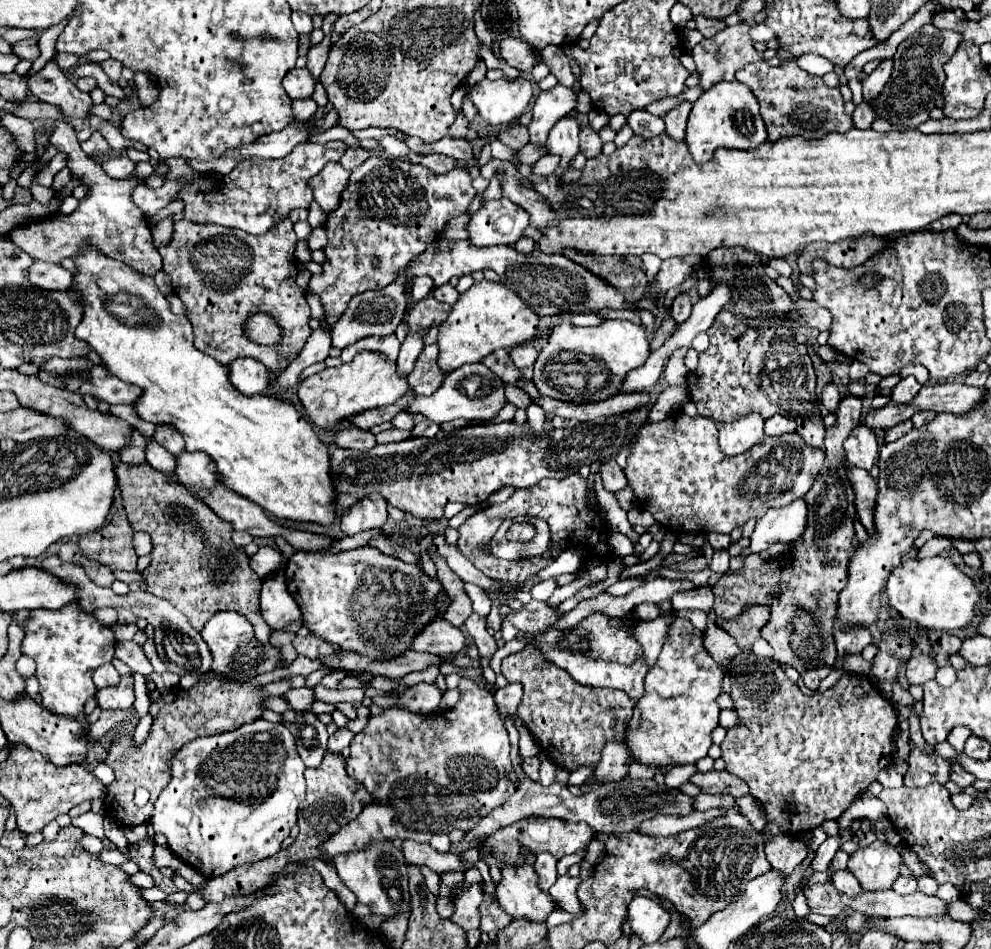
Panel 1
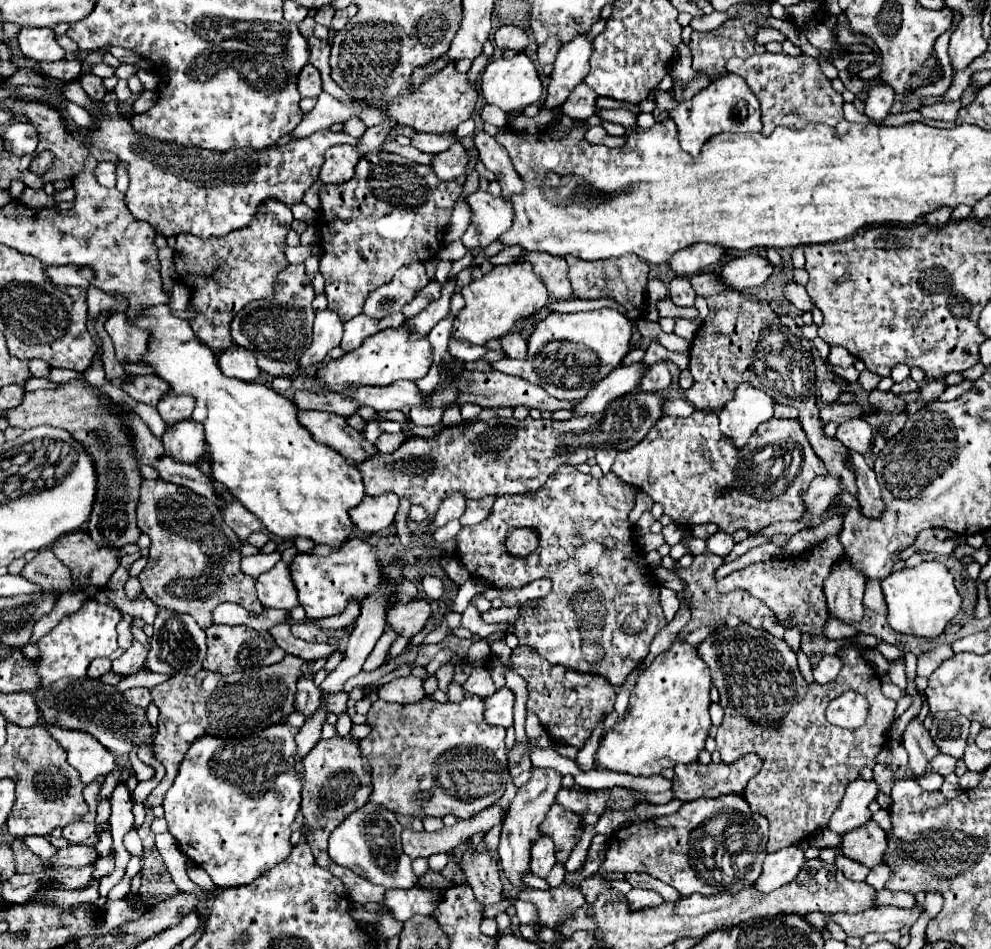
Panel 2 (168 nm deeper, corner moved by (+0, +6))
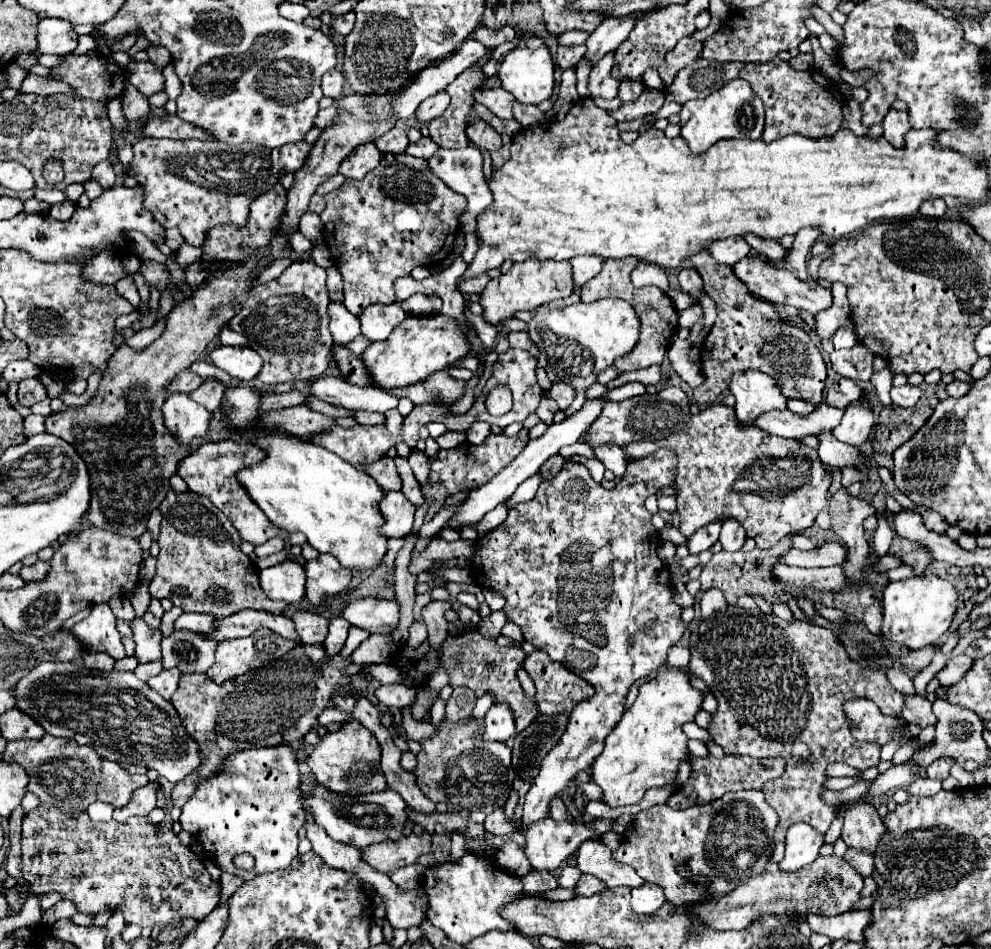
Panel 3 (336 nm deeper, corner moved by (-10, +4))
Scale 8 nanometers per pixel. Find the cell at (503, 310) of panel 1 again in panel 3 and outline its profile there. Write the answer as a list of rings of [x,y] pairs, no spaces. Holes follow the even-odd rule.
[[[526,259],[522,263],[514,263],[508,273],[492,279],[480,295],[480,305],[484,307],[484,319],[498,327],[504,319],[510,319],[516,311],[534,311],[544,303],[568,297],[572,291],[574,279],[570,261]]]

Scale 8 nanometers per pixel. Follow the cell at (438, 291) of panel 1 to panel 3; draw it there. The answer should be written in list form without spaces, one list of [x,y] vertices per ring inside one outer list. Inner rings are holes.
[[[416,293],[416,295],[412,295],[410,299],[402,301],[400,305],[402,305],[402,309],[404,309],[408,315],[432,315],[432,313],[440,313],[442,299],[438,299],[436,295]]]

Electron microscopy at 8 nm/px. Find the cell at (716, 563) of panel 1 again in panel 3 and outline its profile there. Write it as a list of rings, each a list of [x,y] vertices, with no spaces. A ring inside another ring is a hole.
[[[726,517],[726,521],[722,521],[722,531],[720,531],[722,547],[726,551],[740,551],[740,547],[744,545],[744,539],[746,539],[744,527],[734,517]]]

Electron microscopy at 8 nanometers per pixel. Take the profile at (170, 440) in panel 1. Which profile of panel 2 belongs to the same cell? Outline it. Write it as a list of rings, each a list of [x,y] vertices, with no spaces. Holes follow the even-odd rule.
[[[184,395],[184,397],[164,397],[164,399],[156,405],[156,409],[158,409],[158,413],[162,415],[164,423],[166,423],[168,427],[172,427],[172,425],[176,425],[178,421],[190,417],[190,413],[192,413],[192,409],[194,409],[194,401],[192,401],[192,397],[188,397],[188,395]]]

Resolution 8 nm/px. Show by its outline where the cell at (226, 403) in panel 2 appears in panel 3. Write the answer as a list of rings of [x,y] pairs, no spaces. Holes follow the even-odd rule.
[[[226,387],[226,421],[234,429],[238,429],[248,441],[268,453],[262,463],[242,469],[238,473],[238,479],[246,487],[248,495],[282,531],[302,531],[316,551],[334,555],[342,567],[378,567],[388,551],[388,537],[380,533],[384,517],[378,509],[384,491],[366,471],[360,473],[356,467],[352,467],[332,451],[326,451],[324,447],[306,443],[294,435],[284,435],[280,431],[260,431],[256,423],[260,417],[258,399],[258,389]]]

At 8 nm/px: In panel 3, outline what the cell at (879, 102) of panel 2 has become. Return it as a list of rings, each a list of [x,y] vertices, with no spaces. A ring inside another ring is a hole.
[[[888,111],[888,115],[884,117],[884,139],[888,143],[892,143],[894,147],[902,147],[904,145],[904,135],[912,129],[908,123],[908,115],[898,113],[898,111]]]

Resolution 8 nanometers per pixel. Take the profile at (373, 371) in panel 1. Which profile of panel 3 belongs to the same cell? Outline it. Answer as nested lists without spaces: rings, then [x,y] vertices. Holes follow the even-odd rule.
[[[436,313],[422,317],[414,317],[414,315],[406,317],[400,325],[394,327],[394,331],[386,341],[372,343],[362,353],[362,359],[374,383],[384,389],[392,389],[392,387],[414,385],[426,379],[426,375],[446,369],[452,361],[458,361],[468,353],[470,353],[470,341],[468,341],[466,325],[458,323],[452,317]]]

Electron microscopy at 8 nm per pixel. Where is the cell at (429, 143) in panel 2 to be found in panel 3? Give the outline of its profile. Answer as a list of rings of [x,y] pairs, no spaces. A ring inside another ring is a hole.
[[[420,137],[416,143],[410,143],[406,147],[406,153],[412,157],[422,157],[422,159],[430,159],[430,155],[434,155],[434,151],[438,151],[436,143],[432,143],[430,137]]]

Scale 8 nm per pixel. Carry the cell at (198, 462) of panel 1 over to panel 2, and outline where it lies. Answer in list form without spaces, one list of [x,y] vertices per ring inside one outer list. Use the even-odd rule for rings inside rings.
[[[192,419],[180,421],[166,429],[162,443],[172,459],[196,465],[204,457],[204,427]]]

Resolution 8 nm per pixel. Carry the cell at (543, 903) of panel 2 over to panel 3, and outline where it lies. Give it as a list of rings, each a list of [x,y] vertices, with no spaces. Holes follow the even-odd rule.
[[[582,875],[578,885],[576,885],[576,893],[578,895],[594,895],[598,891],[606,889],[606,883],[594,875]]]

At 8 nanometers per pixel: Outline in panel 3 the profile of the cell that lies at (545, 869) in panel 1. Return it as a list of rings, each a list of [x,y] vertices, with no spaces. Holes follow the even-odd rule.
[[[546,817],[542,821],[536,821],[528,825],[526,829],[526,843],[524,843],[524,853],[534,869],[540,871],[556,871],[560,863],[574,853],[574,849],[580,847],[590,837],[602,837],[606,831],[612,831],[614,819],[594,819],[588,825],[586,823],[576,823],[576,821],[554,821],[552,817]]]

